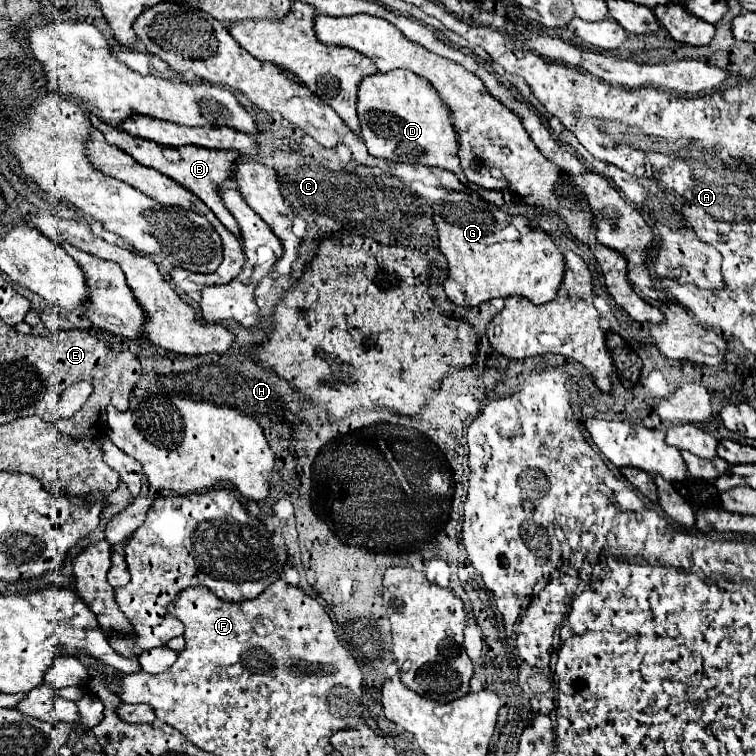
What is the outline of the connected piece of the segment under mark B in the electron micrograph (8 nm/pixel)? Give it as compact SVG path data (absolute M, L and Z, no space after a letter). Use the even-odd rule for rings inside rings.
M91 115L91 123L95 129L99 129L107 143L119 147L121 151L125 151L127 155L131 155L135 161L139 161L141 165L145 167L151 167L151 169L157 169L159 173L171 177L173 181L181 183L185 189L189 189L191 193L195 193L215 215L217 219L233 233L239 237L239 225L235 223L235 217L223 207L223 203L219 203L219 191L215 191L215 187L219 187L219 183L225 183L225 181L231 181L231 175L235 171L235 163L239 159L243 159L243 155L239 153L233 153L233 151L211 151L211 149L203 149L203 147L195 147L195 145L185 145L181 149L175 149L177 155L173 155L173 149L167 149L165 147L159 147L157 143L151 143L147 139L139 139L139 137L133 137L125 131L119 131L117 127L111 127L103 121L99 121L95 115Z

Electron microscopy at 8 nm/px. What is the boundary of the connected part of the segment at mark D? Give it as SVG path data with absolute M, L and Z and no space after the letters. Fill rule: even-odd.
M403 69L365 77L359 85L357 113L361 119L361 139L373 157L439 167L453 171L459 179L463 177L457 155L459 135L455 135L455 127L451 127L451 113L423 77Z

